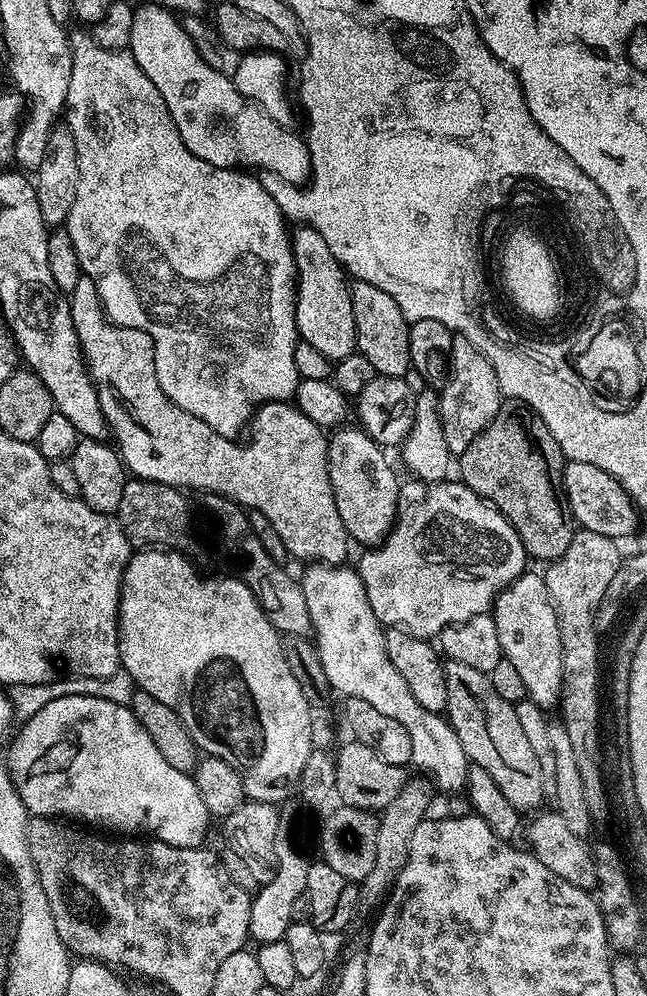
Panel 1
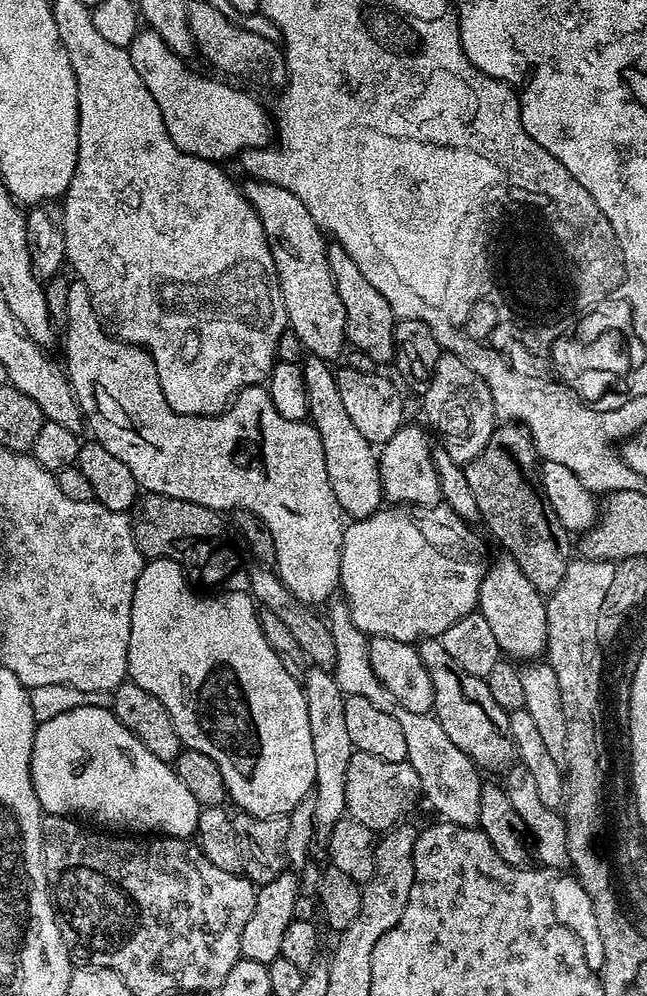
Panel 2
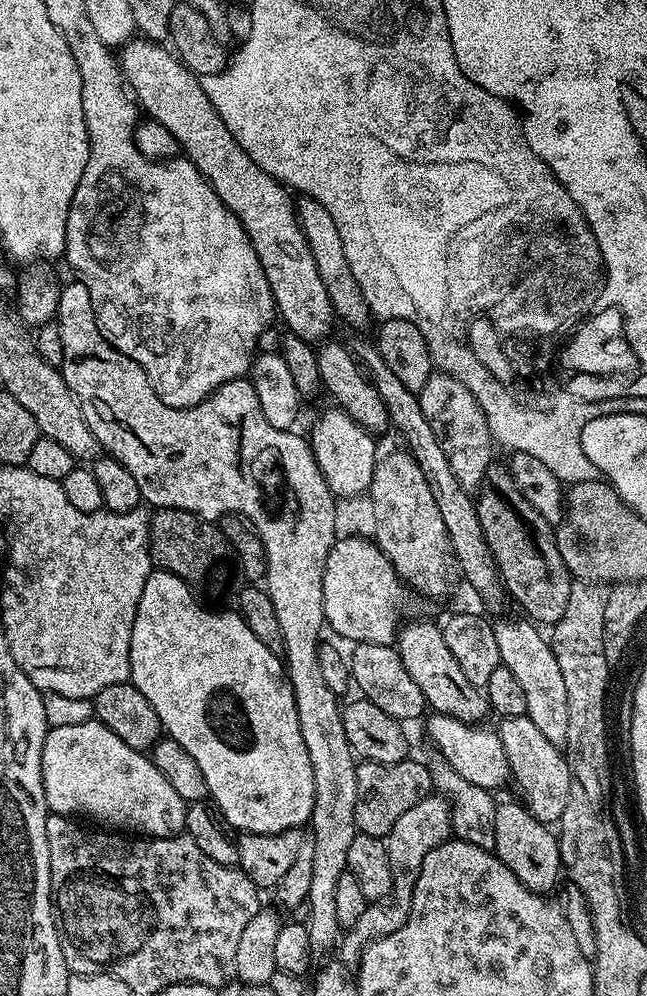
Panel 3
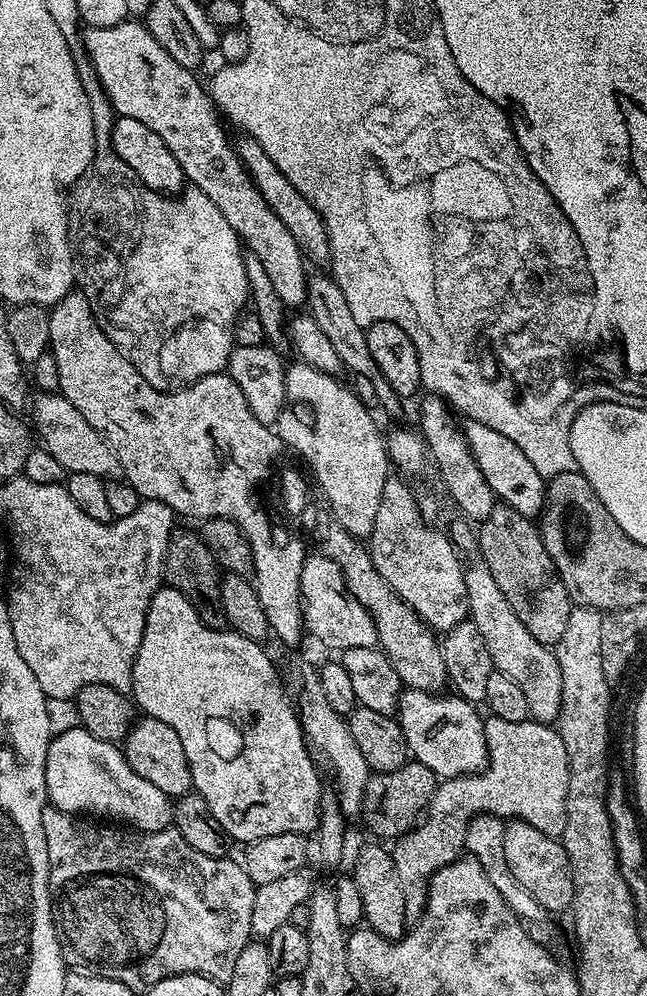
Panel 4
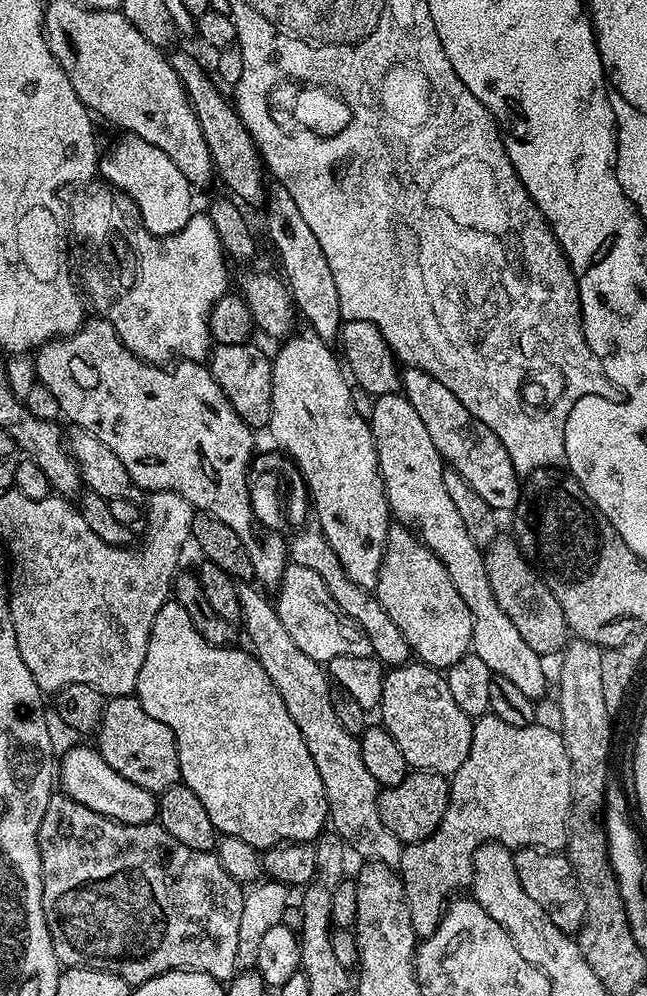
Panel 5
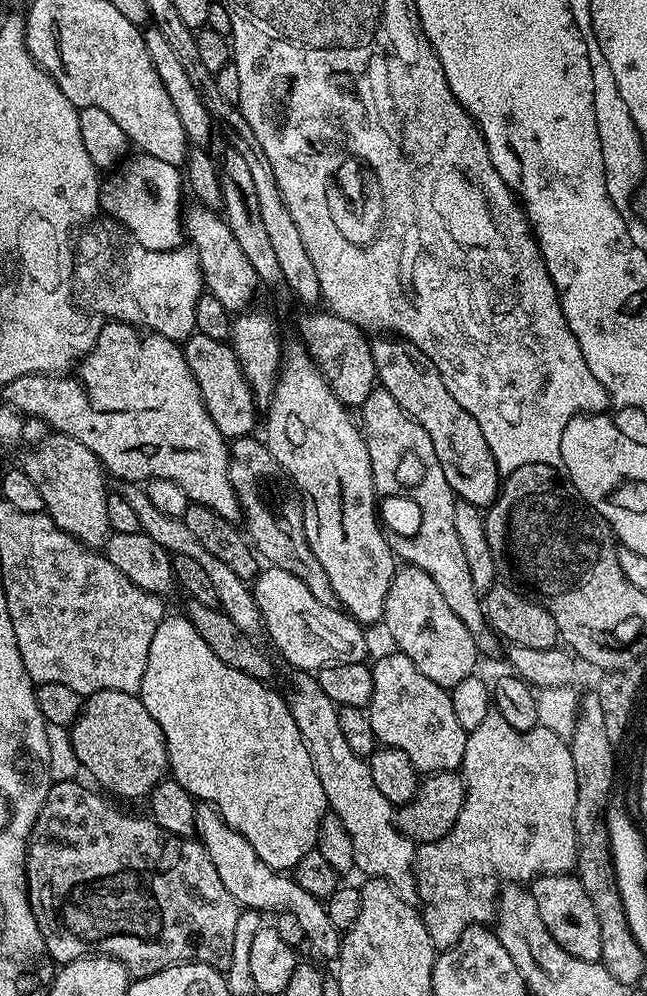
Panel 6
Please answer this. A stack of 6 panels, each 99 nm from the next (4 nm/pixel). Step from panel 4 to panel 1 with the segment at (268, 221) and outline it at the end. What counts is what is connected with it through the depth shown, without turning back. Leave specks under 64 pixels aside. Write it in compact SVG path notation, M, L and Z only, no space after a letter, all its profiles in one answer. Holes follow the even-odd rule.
M296 226L291 229L290 235L296 263L296 331L299 339L314 346L314 350L318 350L318 354L330 362L346 359L356 352L350 277L338 258L334 258L330 246L326 246L318 230Z

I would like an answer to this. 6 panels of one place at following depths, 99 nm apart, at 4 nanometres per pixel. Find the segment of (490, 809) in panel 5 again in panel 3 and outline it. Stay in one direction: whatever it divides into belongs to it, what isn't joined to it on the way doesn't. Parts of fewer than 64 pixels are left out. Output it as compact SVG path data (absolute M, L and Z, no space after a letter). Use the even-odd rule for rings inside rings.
M528 716L503 718L499 721L498 731L502 738L502 746L506 750L508 765L512 771L510 780L520 791L519 799L534 815L546 825L552 826L562 818L562 810L566 810L570 798L572 775L568 769L567 755L545 738L530 722ZM429 794L418 802L418 806L410 806L394 826L390 826L387 836L383 837L386 854L390 854L390 874L392 875L392 895L387 902L369 902L366 910L362 910L358 922L343 933L338 945L338 959L345 968L352 970L359 965L362 954L368 944L386 934L394 934L394 930L402 930L410 918L412 895L418 874L422 870L422 862L426 862L426 854L439 844L444 844L453 835L452 806L439 794Z

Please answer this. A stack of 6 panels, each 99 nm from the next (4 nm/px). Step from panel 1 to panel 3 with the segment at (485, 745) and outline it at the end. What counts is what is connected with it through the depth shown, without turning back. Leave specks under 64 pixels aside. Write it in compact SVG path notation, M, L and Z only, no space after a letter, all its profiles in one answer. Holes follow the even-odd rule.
M412 620L407 624L408 621L397 631L394 647L410 678L418 682L425 705L433 713L441 712L467 724L483 721L483 716L490 712L488 698L474 682L466 679L466 674L462 674L454 654L450 654L450 646L446 646L443 627L432 620Z

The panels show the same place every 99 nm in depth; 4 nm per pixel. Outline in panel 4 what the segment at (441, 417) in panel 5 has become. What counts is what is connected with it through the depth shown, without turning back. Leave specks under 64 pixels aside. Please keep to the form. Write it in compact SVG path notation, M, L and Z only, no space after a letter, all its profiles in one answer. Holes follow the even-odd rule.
M465 419L462 427L470 454L474 454L474 462L478 462L478 470L482 470L482 478L486 478L490 490L494 490L497 501L523 516L539 517L546 507L546 478L534 470L530 458L526 458L526 454L522 454L506 434L498 434L498 430L482 426L482 422Z

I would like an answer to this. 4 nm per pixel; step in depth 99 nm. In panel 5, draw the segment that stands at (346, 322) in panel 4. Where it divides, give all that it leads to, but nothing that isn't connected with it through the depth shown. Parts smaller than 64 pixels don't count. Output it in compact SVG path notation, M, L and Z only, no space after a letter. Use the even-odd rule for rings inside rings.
M275 182L266 188L266 203L263 205L264 228L272 239L272 248L280 259L280 268L292 301L296 304L297 313L303 323L318 334L318 338L332 342L339 337L342 327L338 288L334 286L334 274L330 274L330 262L326 262L326 254L322 254L322 246L318 246L318 238L314 238L314 230L306 226L294 198L290 198L290 190Z

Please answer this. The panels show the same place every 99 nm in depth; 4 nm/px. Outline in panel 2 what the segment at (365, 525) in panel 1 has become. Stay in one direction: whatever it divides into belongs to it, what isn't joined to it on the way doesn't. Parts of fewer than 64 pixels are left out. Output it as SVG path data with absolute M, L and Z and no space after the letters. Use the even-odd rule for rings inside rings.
M305 355L300 364L302 378L306 384L306 402L308 403L308 420L316 429L318 438L322 438L322 454L326 454L326 475L330 477L330 490L334 490L334 498L338 498L338 506L344 511L345 517L361 520L379 512L385 503L380 477L380 458L377 449L362 433L354 427L354 421L346 415L342 397L338 394L338 382L333 365L317 356Z

